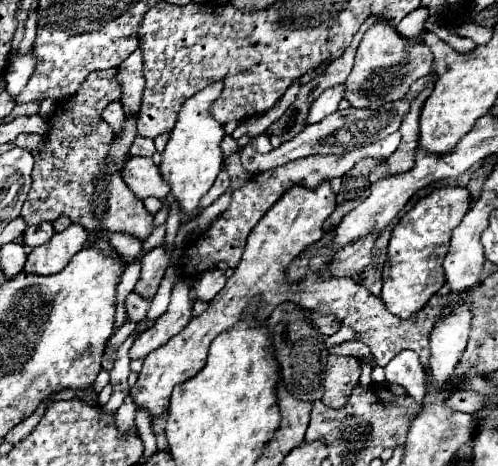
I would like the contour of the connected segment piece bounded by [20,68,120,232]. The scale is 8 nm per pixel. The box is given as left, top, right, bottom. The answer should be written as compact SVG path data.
M116 70L92 72L84 80L82 88L56 104L56 112L50 118L50 134L46 136L44 148L32 152L32 190L22 206L20 216L28 224L40 224L44 220L54 222L58 216L66 214L74 224L84 226L88 232L98 224L90 212L90 194L94 190L94 178L102 172L104 156L112 140L112 128L102 120L102 110L120 98L120 84L114 78Z

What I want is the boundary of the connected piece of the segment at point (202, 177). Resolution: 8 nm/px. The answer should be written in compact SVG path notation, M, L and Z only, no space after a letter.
M222 84L208 86L182 104L176 126L170 132L166 150L162 152L162 162L158 166L160 174L164 182L170 186L170 194L184 216L200 210L200 198L212 188L218 172L222 170L224 156L220 152L220 140L224 138L224 128L208 112L210 104L220 96L220 90Z

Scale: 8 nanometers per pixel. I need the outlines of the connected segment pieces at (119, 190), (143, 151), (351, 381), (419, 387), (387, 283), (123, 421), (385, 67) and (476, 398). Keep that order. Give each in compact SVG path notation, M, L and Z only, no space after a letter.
M112 176L110 180L104 226L114 234L128 234L140 240L148 240L154 230L154 216L144 208L142 200L128 190L120 176Z
M138 136L134 140L134 144L130 146L130 156L152 156L156 150L154 150L154 140L150 138L144 138L144 136Z
M328 356L324 372L324 396L322 402L330 408L346 404L350 390L358 384L360 360L354 356Z
M408 350L400 352L384 366L384 372L388 384L400 384L406 390L406 394L414 398L414 402L422 404L426 396L426 384L424 384L426 378L416 352L408 352Z
M450 186L434 190L432 194L420 198L416 206L400 218L392 230L392 238L386 252L386 264L382 268L382 294L386 308L400 316L408 318L416 314L430 296L434 296L446 282L442 260L450 246L450 234L466 216L472 206L472 196L462 186Z
M130 396L124 398L124 404L118 408L116 412L116 426L120 432L136 432L136 424L134 424L134 410L136 410L136 404L132 402Z
M376 20L366 32L358 46L354 68L350 76L344 82L344 98L354 108L376 108L384 102L398 100L406 94L410 84L418 80L420 76L428 74L432 70L432 52L428 46L424 46L418 40L406 38L396 32L396 28L390 22Z
M456 390L450 398L446 398L444 402L448 408L452 410L460 410L460 412L474 412L482 406L482 398L480 394L472 392L472 390Z

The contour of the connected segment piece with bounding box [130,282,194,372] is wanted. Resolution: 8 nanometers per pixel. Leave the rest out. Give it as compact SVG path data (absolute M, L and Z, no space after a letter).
M178 282L172 288L172 298L170 298L170 306L168 310L156 318L154 326L148 328L146 332L142 332L136 342L130 348L130 368L132 372L140 372L144 358L160 348L162 344L166 344L176 332L180 332L192 316L192 302L188 296L188 288L184 282Z

